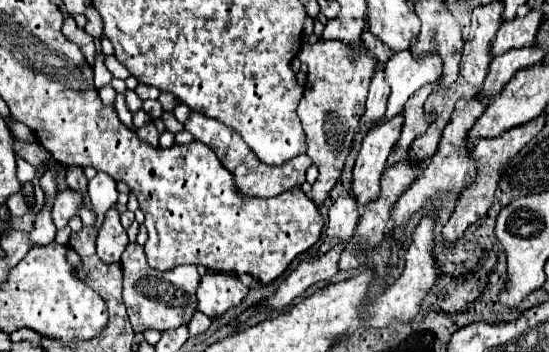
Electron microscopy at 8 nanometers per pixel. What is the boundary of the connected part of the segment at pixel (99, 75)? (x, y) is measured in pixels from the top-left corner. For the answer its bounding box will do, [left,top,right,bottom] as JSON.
[92,51,112,89]

